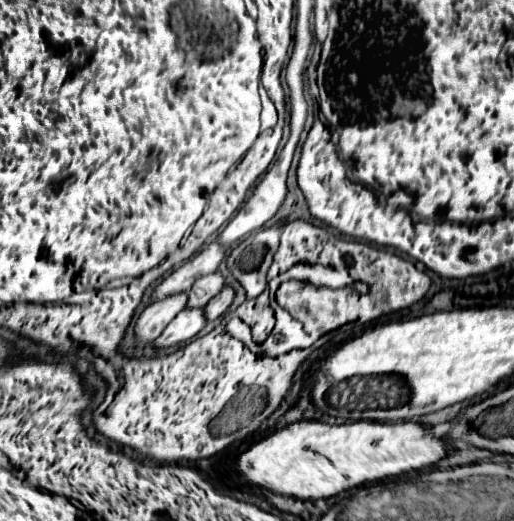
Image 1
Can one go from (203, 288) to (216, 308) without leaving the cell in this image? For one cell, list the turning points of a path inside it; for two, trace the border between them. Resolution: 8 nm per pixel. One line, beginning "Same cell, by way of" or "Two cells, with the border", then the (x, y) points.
Two cells, with the border (204, 307), (207, 305), (207, 302), (211, 301), (211, 298), (213, 298), (213, 296), (216, 296), (223, 289), (223, 286), (226, 286)

